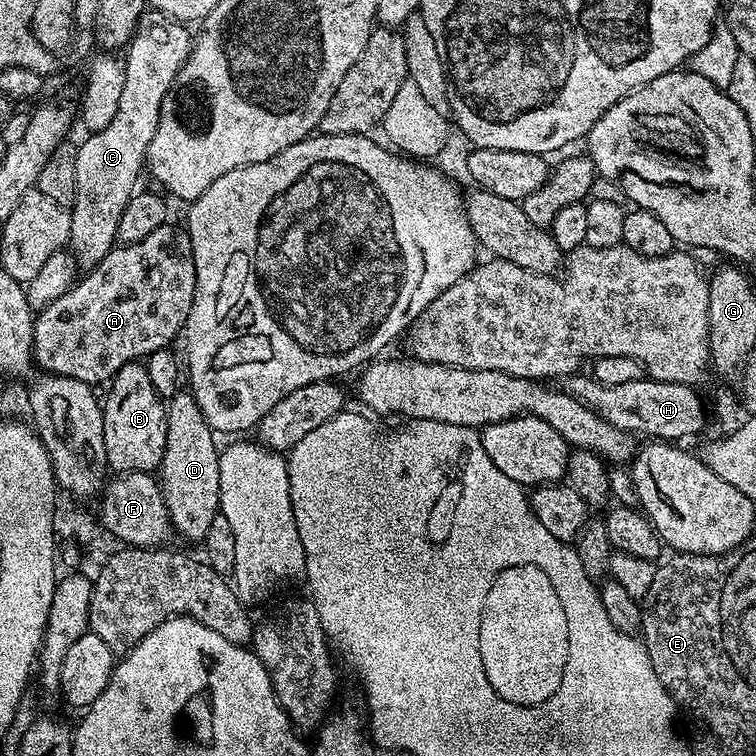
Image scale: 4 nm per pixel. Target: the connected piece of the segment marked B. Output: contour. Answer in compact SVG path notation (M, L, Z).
M133 362L122 366L118 374L112 377L107 385L108 400L103 401L104 409L104 441L106 442L106 458L109 469L120 474L130 472L155 473L162 462L162 454L166 450L166 414L168 409L165 401L156 395L154 382L150 382L150 374L143 363Z

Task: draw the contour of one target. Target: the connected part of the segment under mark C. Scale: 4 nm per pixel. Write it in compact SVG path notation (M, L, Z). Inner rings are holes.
M145 11L122 56L126 70L126 82L122 86L122 99L118 101L118 114L114 114L114 118L111 120L110 126L106 126L106 130L98 130L85 135L85 140L79 141L76 149L78 190L74 194L74 202L70 209L72 214L70 256L77 269L91 270L95 268L96 264L102 262L102 258L106 258L106 254L112 251L117 243L118 218L122 218L122 210L126 210L126 202L130 202L130 198L137 191L136 179L140 176L140 168L142 172L145 167L150 138L154 138L154 130L158 128L162 102L168 91L172 89L177 72L180 71L180 67L186 62L188 53L192 50L193 37L190 32L188 36L188 32L184 28L187 27L181 21L166 16L162 12Z

